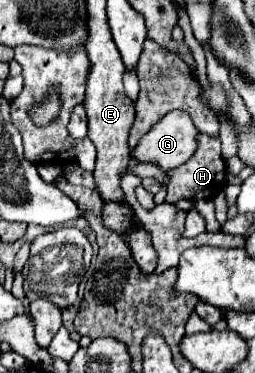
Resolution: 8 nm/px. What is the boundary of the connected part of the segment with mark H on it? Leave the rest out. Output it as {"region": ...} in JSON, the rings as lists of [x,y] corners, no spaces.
{"region":[[[197,134],[197,150],[195,154],[179,168],[169,170],[169,186],[167,186],[167,200],[173,204],[181,198],[197,202],[197,200],[213,200],[225,188],[225,160],[221,156],[221,142],[215,138],[207,138],[207,134]]]}

